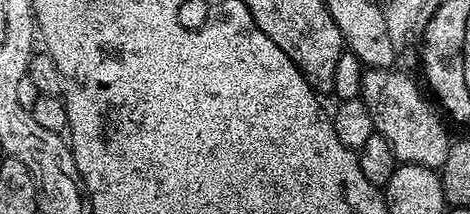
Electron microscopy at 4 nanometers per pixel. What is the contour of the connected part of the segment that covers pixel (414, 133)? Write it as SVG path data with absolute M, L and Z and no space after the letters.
M366 71L361 77L360 99L364 100L367 110L371 110L376 135L387 138L387 142L391 142L391 150L395 150L395 158L398 162L440 170L447 162L451 143L449 132L445 129L446 121L442 113L431 103L422 85L420 83L417 85L407 73L397 71Z

